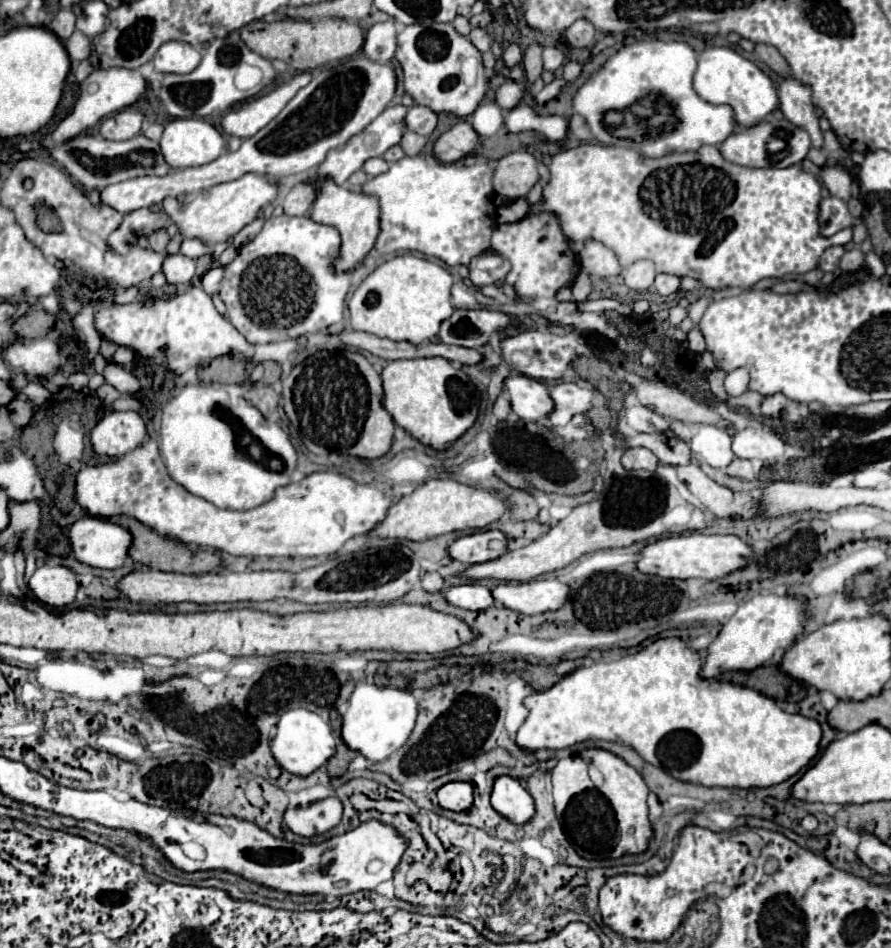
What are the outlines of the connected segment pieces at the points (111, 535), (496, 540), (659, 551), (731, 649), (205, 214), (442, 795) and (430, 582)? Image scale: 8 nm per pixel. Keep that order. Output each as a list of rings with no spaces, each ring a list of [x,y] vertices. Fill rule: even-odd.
[[[85,515],[69,527],[69,543],[77,561],[99,569],[119,569],[129,557],[131,535],[117,523]]]
[[[479,531],[457,539],[449,547],[449,555],[465,565],[485,563],[501,557],[507,551],[507,539],[501,531]]]
[[[691,533],[691,535],[673,535],[667,539],[649,543],[641,553],[643,553],[643,557],[637,563],[641,573],[659,575],[659,577],[667,577],[667,579],[701,577],[705,581],[711,581],[711,579],[721,579],[737,569],[743,569],[747,565],[747,561],[751,559],[753,549],[737,535]]]
[[[759,593],[743,601],[735,615],[721,627],[719,635],[707,647],[701,679],[713,679],[725,671],[753,671],[769,661],[777,649],[789,649],[797,635],[803,633],[805,603],[797,597],[777,597],[773,593]]]
[[[247,173],[237,181],[221,183],[211,189],[203,189],[203,193],[195,195],[185,207],[176,198],[167,197],[163,201],[163,209],[168,215],[169,223],[179,226],[183,237],[201,239],[207,245],[215,245],[219,241],[227,241],[237,235],[247,223],[257,219],[259,211],[277,199],[277,185],[267,183],[267,179]]]
[[[461,781],[447,783],[437,791],[437,797],[439,797],[439,805],[443,809],[465,813],[473,805],[473,787],[469,783],[461,783]]]
[[[425,573],[421,583],[423,583],[423,589],[429,593],[439,593],[445,587],[445,581],[439,573]]]

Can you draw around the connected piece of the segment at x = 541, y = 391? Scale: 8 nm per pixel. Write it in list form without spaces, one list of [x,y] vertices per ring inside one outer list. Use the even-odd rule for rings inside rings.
[[[523,375],[507,377],[505,389],[511,397],[513,413],[517,417],[521,417],[523,421],[543,423],[547,419],[547,413],[551,413],[551,409],[555,409],[549,389],[537,379],[523,377]]]

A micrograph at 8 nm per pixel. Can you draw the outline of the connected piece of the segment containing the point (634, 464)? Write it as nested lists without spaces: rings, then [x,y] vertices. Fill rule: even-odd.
[[[643,447],[627,449],[621,463],[627,469],[645,469],[645,471],[651,471],[653,465],[655,465],[655,469],[657,469],[657,465],[661,465],[661,461],[657,457],[653,457],[649,449],[643,449]]]

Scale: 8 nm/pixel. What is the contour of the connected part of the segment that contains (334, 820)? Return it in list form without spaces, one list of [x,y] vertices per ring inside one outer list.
[[[327,797],[327,799],[311,803],[305,809],[303,807],[287,809],[285,823],[295,835],[313,837],[339,825],[341,811],[343,811],[341,801],[337,797]]]

